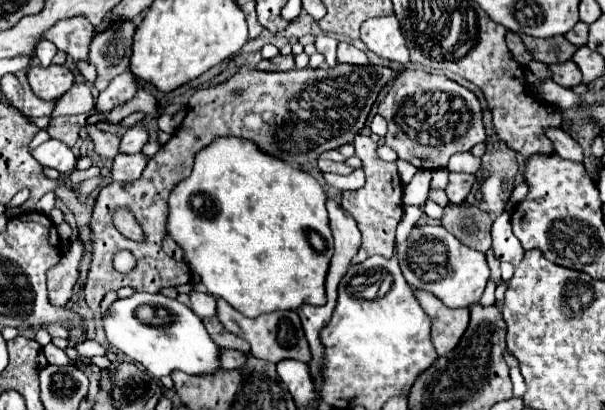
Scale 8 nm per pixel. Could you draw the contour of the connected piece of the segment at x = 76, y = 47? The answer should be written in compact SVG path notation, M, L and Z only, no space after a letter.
M64 19L62 23L56 23L46 37L76 61L88 57L92 29L92 23L86 23L86 19Z

